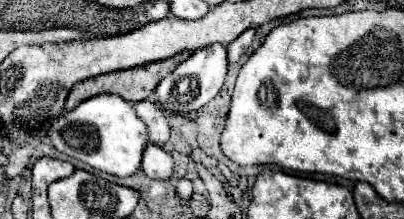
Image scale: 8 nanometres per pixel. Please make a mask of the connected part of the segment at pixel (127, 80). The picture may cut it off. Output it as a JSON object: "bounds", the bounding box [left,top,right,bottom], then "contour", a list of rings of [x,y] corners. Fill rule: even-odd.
{"bounds":[65,52,191,112],"contour":[[[183,52],[183,54],[179,54],[179,56],[173,56],[173,58],[155,62],[155,64],[147,64],[147,66],[139,66],[139,68],[129,68],[127,72],[111,72],[111,74],[107,74],[107,76],[95,76],[95,78],[83,80],[83,82],[79,82],[79,84],[75,84],[75,86],[71,88],[69,98],[65,100],[65,110],[69,112],[69,110],[73,110],[75,106],[79,106],[81,102],[85,102],[87,98],[93,98],[93,96],[99,96],[99,94],[117,94],[117,96],[123,96],[123,98],[129,100],[129,102],[145,100],[145,98],[149,98],[149,96],[155,92],[157,84],[159,84],[165,76],[169,76],[169,74],[175,70],[175,66],[177,66],[181,60],[185,60],[189,54],[191,54],[191,52]]]}

